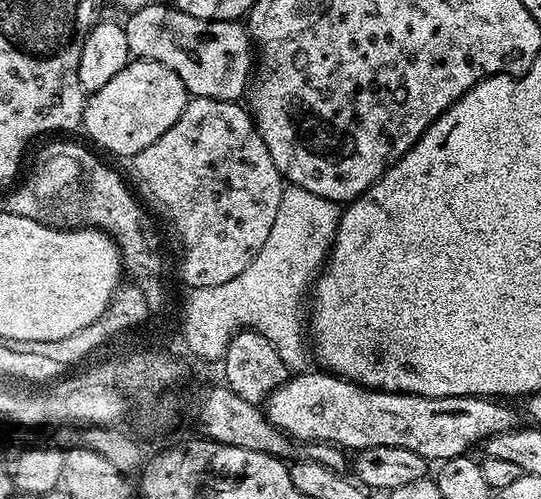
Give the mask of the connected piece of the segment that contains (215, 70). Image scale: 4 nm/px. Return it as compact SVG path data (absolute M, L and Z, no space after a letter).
M160 2L131 13L128 21L133 53L145 60L162 62L174 70L193 97L239 101L247 90L248 75L254 72L254 44L243 23L194 18L175 6L167 8Z

